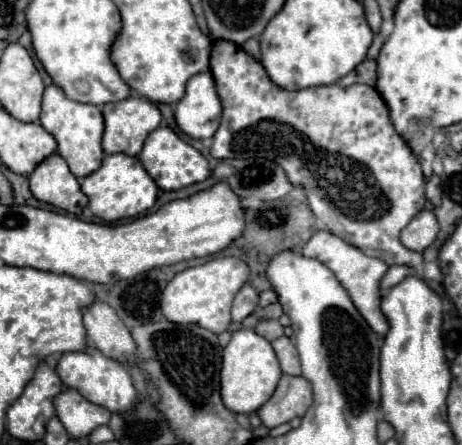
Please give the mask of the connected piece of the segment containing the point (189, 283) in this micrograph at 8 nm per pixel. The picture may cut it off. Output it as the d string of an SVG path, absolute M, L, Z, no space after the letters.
M213 258L201 266L193 266L175 274L175 278L161 293L159 308L169 322L197 324L213 334L221 334L231 324L231 302L247 282L247 276L249 268L239 258Z

